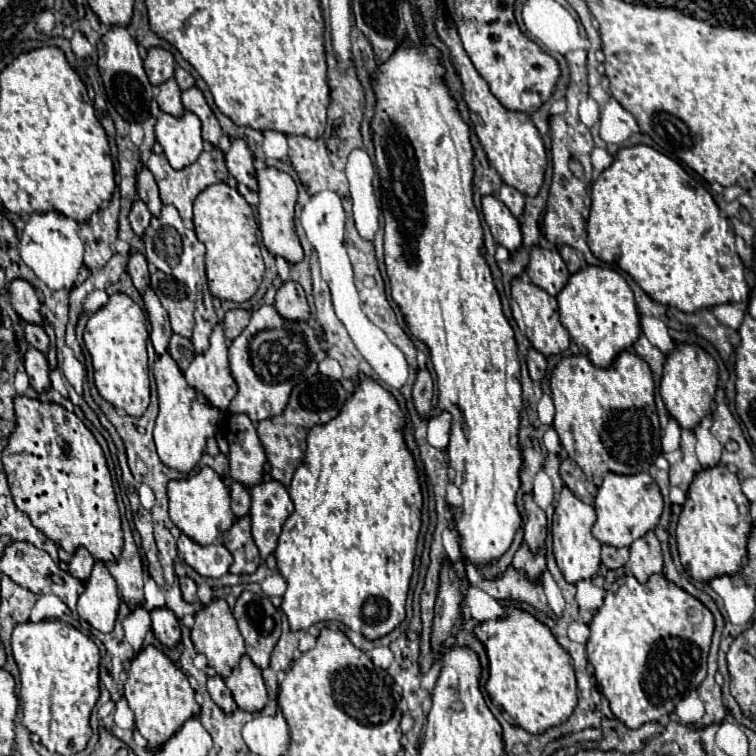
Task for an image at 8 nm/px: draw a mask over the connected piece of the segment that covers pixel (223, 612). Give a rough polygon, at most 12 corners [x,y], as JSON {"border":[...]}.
{"border":[[224,598],[196,614],[196,652],[222,678],[244,654],[244,638]]}

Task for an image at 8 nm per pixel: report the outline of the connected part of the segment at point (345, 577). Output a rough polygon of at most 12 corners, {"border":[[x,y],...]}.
{"border":[[362,378],[310,428],[274,550],[292,630],[404,620],[422,490]]}

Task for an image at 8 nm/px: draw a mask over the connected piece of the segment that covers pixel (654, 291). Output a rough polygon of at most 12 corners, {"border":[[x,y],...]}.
{"border":[[650,146],[592,184],[588,246],[682,312],[748,300],[712,194]]}

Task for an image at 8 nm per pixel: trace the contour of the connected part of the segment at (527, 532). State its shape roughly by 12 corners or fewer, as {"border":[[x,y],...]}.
{"border":[[534,494],[522,496],[524,540],[538,550],[546,540],[546,514]]}

